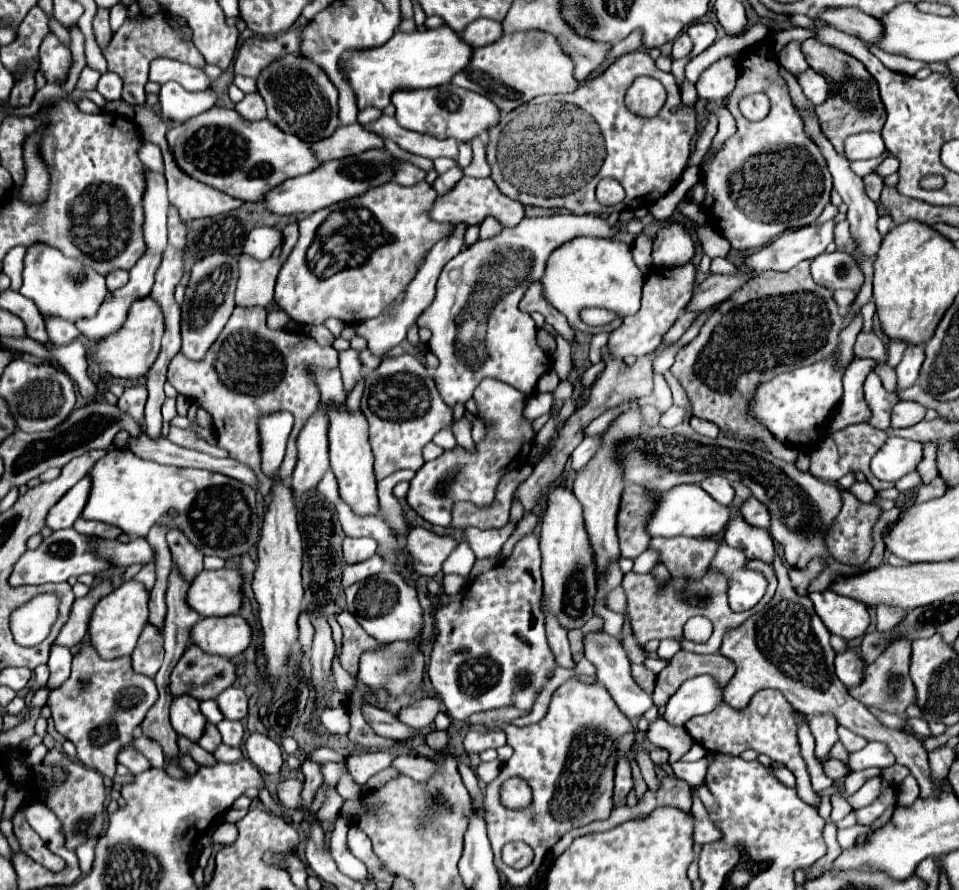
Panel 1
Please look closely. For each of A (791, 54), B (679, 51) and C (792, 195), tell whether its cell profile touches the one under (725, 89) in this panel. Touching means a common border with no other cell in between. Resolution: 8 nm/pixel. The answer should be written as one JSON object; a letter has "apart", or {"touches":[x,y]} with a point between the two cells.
{"A":"apart","B":"apart","C":{"touches":[736,80]}}

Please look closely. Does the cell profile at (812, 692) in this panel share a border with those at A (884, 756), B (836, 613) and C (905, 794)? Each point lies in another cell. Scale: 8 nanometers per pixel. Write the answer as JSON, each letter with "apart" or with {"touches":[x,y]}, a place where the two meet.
{"A":{"touches":[887,748]},"B":{"touches":[818,616]},"C":{"touches":[917,782]}}

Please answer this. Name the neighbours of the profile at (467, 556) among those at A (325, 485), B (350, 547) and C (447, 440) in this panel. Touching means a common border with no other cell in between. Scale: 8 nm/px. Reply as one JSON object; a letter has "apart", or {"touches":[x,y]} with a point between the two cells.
{"A":"apart","B":"apart","C":"apart"}

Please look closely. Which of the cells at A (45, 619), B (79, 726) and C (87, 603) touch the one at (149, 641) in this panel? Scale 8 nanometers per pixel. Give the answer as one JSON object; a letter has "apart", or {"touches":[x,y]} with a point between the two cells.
{"A":"apart","B":{"touches":[138,671]},"C":"apart"}

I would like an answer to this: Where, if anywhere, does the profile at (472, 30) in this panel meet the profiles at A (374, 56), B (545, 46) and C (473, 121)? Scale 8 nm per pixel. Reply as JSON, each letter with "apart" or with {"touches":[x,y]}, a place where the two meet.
{"A":{"touches":[465,41]},"B":{"touches":[488,44]},"C":"apart"}

